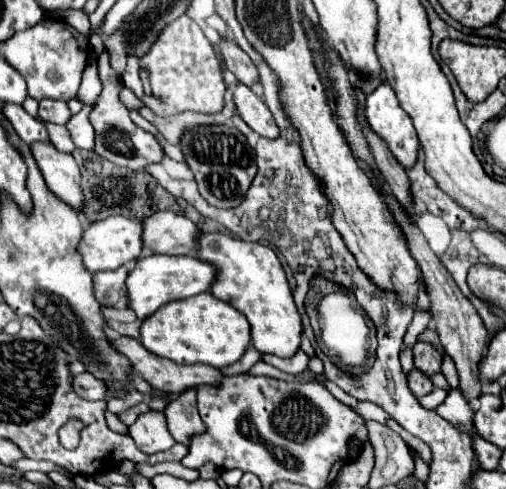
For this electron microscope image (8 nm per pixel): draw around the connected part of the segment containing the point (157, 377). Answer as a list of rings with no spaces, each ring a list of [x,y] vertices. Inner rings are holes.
[[[121,336],[119,340],[113,342],[113,346],[119,350],[119,354],[123,354],[131,362],[133,370],[137,374],[141,374],[143,380],[147,380],[151,388],[167,392],[167,394],[179,394],[187,388],[197,388],[201,384],[217,384],[221,380],[221,372],[217,368],[211,368],[211,366],[205,366],[205,364],[191,364],[191,366],[175,364],[167,358],[159,358],[159,356],[151,354],[149,350],[143,348],[143,344],[139,344],[139,340],[129,338],[129,336]]]

